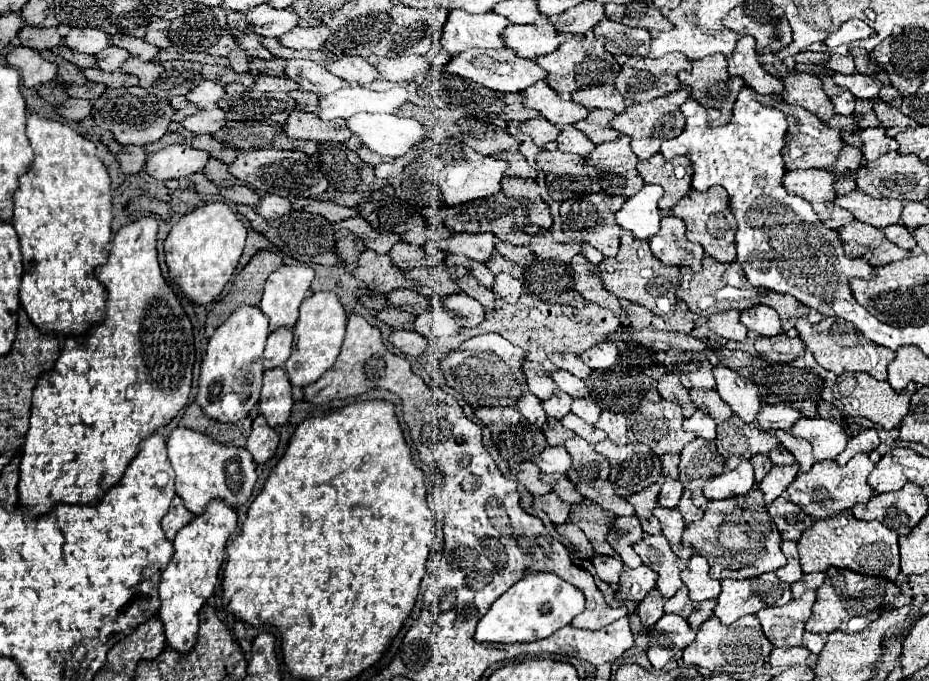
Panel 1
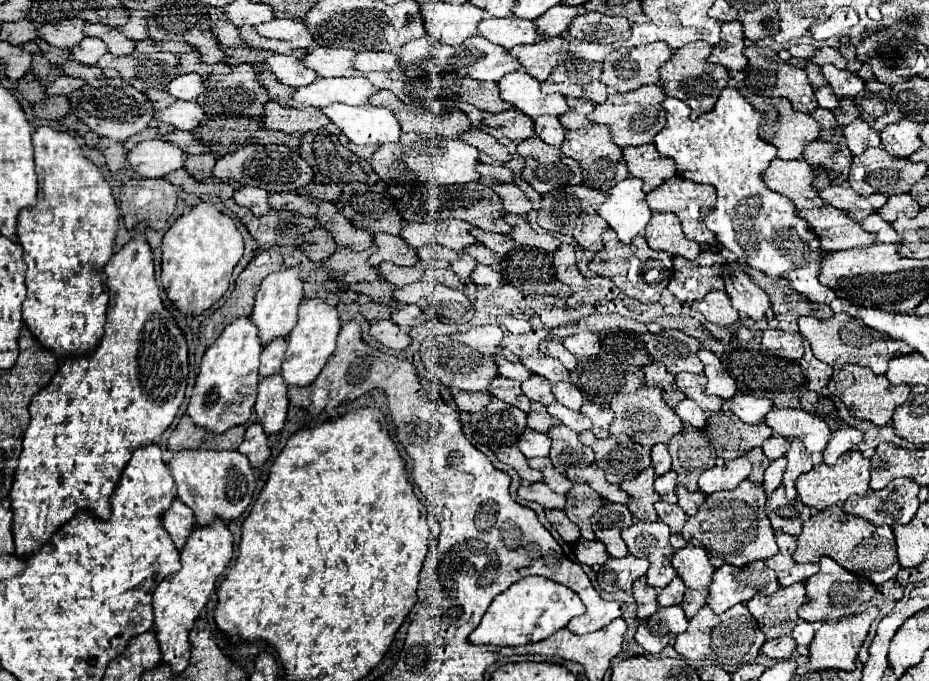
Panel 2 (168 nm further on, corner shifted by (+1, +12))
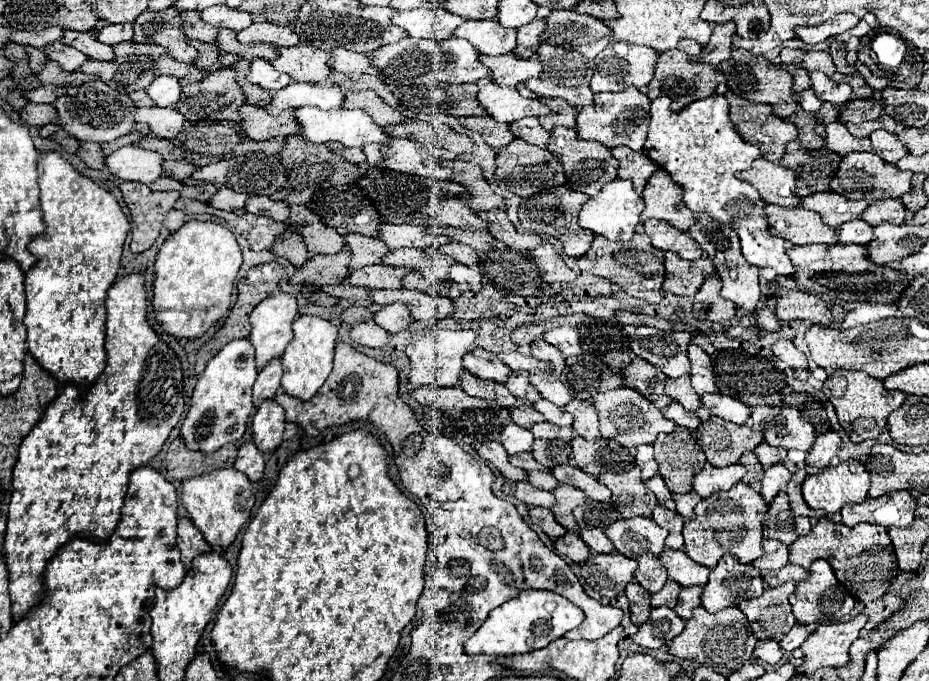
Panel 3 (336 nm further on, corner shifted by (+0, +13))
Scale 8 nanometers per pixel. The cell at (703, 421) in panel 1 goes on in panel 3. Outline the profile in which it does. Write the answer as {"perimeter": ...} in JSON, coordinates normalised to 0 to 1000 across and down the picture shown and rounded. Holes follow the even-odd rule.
{"perimeter":[[[722,590],[718,599],[714,599],[714,611],[724,617],[729,626],[735,626],[742,631],[748,631],[755,623],[755,617],[748,605],[740,605],[740,602],[735,602],[735,596],[731,596],[727,590]]]}

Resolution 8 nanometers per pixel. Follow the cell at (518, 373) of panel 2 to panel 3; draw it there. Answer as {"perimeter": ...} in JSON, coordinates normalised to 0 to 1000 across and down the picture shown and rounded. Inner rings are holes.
{"perimeter":[[[509,511],[498,523],[498,540],[505,543],[509,552],[520,558],[544,558],[550,549],[550,540],[544,537],[537,523],[531,517],[524,517],[520,511]]]}

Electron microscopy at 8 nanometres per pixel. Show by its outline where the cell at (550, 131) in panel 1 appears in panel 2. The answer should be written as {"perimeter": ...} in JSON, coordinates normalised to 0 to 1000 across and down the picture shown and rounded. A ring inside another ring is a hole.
{"perimeter":[[[547,160],[543,166],[527,169],[521,175],[521,181],[525,186],[538,189],[551,207],[562,207],[575,198],[575,178],[564,172],[564,166],[558,160]]]}

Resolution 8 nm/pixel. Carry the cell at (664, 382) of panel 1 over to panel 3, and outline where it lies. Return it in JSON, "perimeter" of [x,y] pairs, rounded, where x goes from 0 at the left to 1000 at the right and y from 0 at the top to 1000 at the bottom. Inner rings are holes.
{"perimeter":[[[681,523],[679,532],[668,543],[668,549],[671,567],[686,573],[690,581],[701,587],[709,602],[714,602],[722,590],[722,584],[714,573],[718,552],[714,552],[712,540],[705,540],[703,535],[696,535],[694,529]]]}

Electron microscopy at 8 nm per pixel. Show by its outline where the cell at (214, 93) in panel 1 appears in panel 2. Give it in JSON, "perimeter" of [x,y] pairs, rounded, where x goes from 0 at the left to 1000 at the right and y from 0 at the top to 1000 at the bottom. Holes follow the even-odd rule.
{"perimeter":[[[202,107],[202,110],[192,110],[187,119],[183,119],[179,125],[179,134],[183,140],[187,140],[189,145],[198,145],[198,148],[209,148],[217,134],[220,134],[220,116],[211,107]]]}

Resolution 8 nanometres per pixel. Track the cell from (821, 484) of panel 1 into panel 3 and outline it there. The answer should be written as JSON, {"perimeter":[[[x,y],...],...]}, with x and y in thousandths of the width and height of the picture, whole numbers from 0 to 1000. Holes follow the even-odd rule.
{"perimeter":[[[910,675],[901,684],[892,684],[892,687],[884,690],[882,696],[869,699],[864,708],[864,731],[867,731],[869,743],[888,749],[892,755],[903,752],[914,737],[927,740],[933,731],[933,722],[935,722],[935,696],[931,693],[931,684],[925,681],[922,675]]]}

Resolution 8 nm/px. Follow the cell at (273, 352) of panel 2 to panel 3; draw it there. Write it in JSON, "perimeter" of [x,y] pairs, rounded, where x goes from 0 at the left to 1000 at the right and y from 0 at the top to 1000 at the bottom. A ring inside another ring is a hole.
{"perimeter":[[[300,526],[292,529],[292,535],[287,535],[287,540],[283,540],[279,546],[279,555],[272,567],[272,593],[274,593],[274,599],[279,599],[279,593],[283,593],[285,587],[290,587],[298,579],[302,549],[305,549],[305,540],[302,540]]]}

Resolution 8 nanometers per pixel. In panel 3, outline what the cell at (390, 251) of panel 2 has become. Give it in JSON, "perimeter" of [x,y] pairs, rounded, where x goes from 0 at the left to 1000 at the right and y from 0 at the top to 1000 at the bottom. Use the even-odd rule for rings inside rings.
{"perimeter":[[[374,344],[371,347],[371,361],[378,367],[378,385],[376,394],[386,396],[393,388],[406,388],[419,364],[408,352],[408,349],[395,349],[395,347],[382,347]]]}

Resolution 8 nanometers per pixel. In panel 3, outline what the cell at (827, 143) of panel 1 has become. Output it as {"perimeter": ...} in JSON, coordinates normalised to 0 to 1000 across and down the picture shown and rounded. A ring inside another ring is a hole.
{"perimeter":[[[780,135],[780,144],[785,150],[787,182],[793,188],[793,197],[802,209],[819,214],[819,229],[823,235],[839,238],[845,226],[847,209],[858,203],[858,185],[832,170],[830,159],[823,153],[811,153],[789,135]]]}

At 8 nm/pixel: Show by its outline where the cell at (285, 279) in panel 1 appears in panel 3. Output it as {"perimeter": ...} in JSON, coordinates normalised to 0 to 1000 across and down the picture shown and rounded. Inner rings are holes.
{"perimeter":[[[298,429],[274,449],[268,461],[270,490],[268,502],[274,511],[277,543],[285,540],[294,526],[302,526],[309,505],[313,502],[313,476],[320,464],[320,443],[313,432]]]}

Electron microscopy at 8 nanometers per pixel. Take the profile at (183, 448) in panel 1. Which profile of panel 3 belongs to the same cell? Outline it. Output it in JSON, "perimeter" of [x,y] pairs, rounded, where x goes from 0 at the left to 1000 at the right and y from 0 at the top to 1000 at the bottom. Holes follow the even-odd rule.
{"perimeter":[[[240,687],[223,699],[210,699],[206,705],[199,705],[195,734],[203,752],[206,767],[216,778],[221,793],[227,802],[238,802],[238,805],[244,805],[251,799],[253,787],[268,764],[274,740],[270,708],[259,693],[253,693],[253,687]]]}

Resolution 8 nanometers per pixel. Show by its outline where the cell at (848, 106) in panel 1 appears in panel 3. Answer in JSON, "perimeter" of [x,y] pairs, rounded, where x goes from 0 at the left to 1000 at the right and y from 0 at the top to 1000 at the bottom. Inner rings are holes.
{"perimeter":[[[873,129],[858,138],[856,147],[862,156],[862,162],[867,162],[867,164],[879,164],[884,159],[884,153],[886,153],[882,144],[877,144],[877,135],[873,135]]]}

